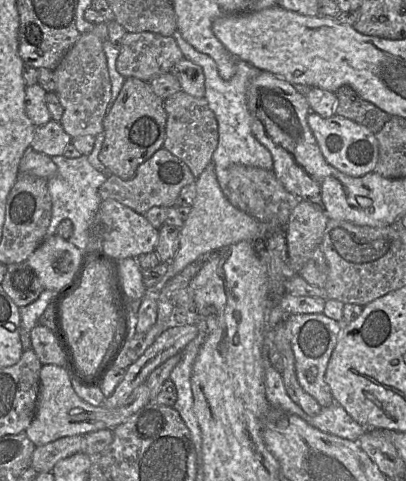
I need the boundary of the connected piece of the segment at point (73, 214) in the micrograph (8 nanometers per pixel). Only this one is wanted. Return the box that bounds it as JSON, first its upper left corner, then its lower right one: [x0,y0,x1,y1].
[46,154,107,250]

